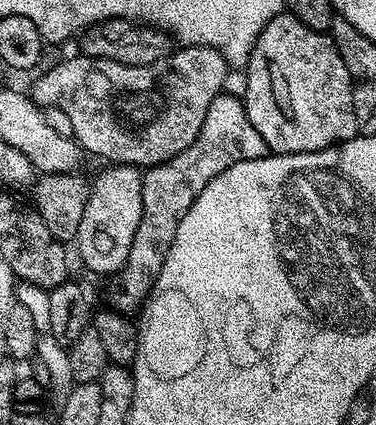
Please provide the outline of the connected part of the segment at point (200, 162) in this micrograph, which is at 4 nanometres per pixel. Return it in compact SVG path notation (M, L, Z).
M222 92L215 100L211 100L203 128L199 128L199 136L195 136L193 143L171 160L150 166L144 171L141 179L143 216L139 220L139 228L133 237L125 267L115 275L117 287L109 294L113 301L110 302L112 309L129 316L149 297L159 272L163 272L163 260L167 260L167 252L179 228L179 220L187 216L187 208L195 204L199 192L203 192L203 188L207 188L215 176L227 172L227 168L243 160L264 158L268 153L270 151L263 136L259 136L251 120L247 120L244 101L238 95L236 98L233 94Z

